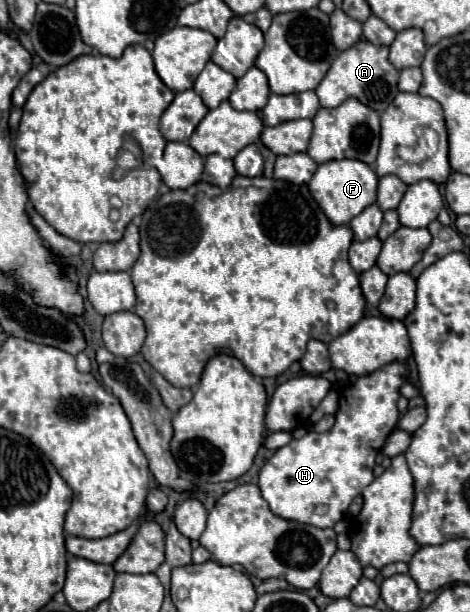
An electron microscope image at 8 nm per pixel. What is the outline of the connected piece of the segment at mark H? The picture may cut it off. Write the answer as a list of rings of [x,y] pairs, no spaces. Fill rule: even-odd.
[[[391,361],[369,375],[355,377],[349,385],[341,389],[341,395],[339,395],[341,405],[335,415],[335,425],[327,433],[309,431],[305,437],[293,439],[289,445],[275,451],[275,455],[259,471],[259,487],[261,487],[263,499],[269,503],[275,515],[283,519],[299,521],[299,523],[309,523],[315,527],[333,527],[337,521],[345,517],[351,501],[357,495],[361,495],[361,491],[373,481],[375,457],[399,421],[399,411],[397,411],[397,399],[401,397],[399,389],[409,381],[409,373],[411,371],[407,363]],[[319,503],[327,505],[327,511],[323,515],[315,511]]]

